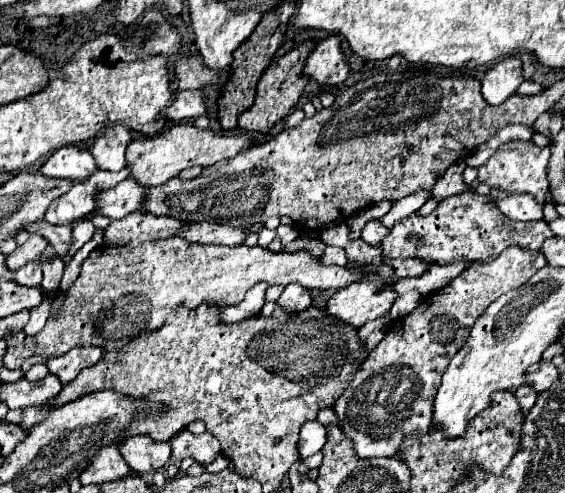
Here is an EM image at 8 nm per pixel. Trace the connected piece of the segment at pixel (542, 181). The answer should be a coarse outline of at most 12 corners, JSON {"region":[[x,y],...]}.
{"region":[[509,141],[479,167],[503,193],[549,195],[549,147]]}

